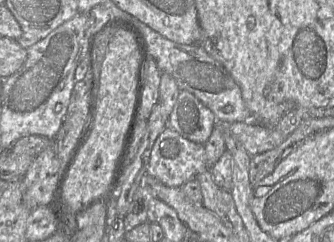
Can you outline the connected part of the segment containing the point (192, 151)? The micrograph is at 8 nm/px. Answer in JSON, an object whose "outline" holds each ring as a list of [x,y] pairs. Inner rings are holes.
{"outline":[[[167,126],[157,137],[147,175],[169,187],[182,187],[209,169],[205,147],[190,141]]]}

